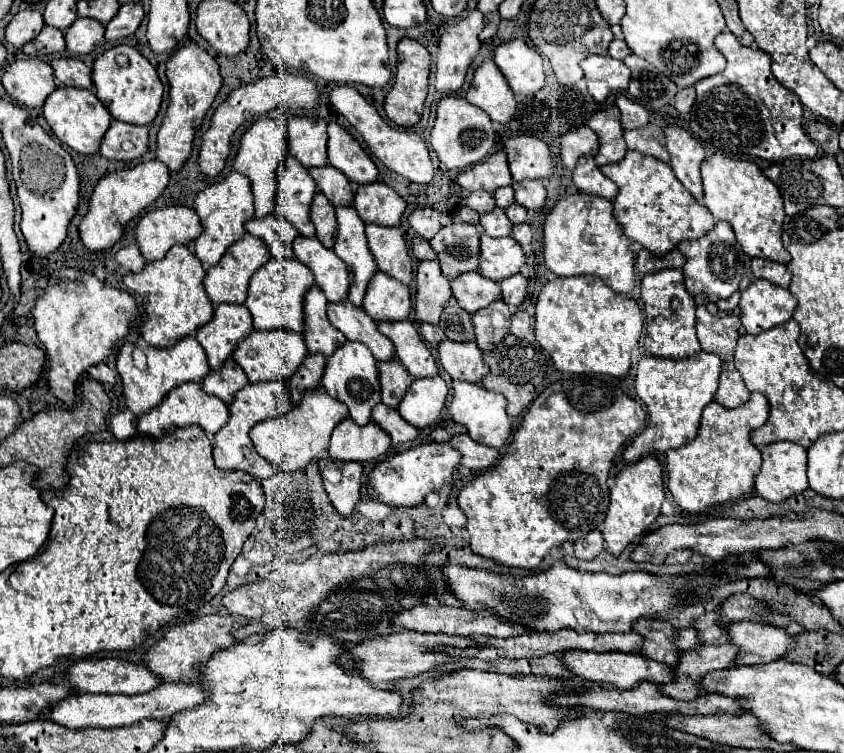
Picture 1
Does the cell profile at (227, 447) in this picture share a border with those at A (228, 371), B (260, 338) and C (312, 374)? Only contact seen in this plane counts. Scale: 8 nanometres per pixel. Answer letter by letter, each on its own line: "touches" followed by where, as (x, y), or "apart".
A: touches (237, 392)
B: touches (266, 381)
C: touches (288, 395)

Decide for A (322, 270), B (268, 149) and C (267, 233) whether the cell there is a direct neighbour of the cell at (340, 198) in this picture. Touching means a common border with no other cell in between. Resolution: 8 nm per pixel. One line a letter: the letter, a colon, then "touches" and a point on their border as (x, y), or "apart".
A: apart
B: apart
C: apart

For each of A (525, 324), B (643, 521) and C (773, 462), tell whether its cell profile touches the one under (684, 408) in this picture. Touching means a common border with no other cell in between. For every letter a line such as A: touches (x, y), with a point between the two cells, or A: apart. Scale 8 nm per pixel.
A: apart
B: touches (641, 458)
C: apart

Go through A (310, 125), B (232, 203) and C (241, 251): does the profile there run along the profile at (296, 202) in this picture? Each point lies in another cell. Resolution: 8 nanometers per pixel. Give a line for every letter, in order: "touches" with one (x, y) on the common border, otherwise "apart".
A: touches (298, 160)
B: apart
C: apart

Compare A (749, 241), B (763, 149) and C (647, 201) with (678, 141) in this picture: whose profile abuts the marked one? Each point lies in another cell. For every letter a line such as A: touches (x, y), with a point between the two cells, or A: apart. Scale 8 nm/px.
A: touches (701, 180)
B: touches (701, 144)
C: touches (683, 185)

